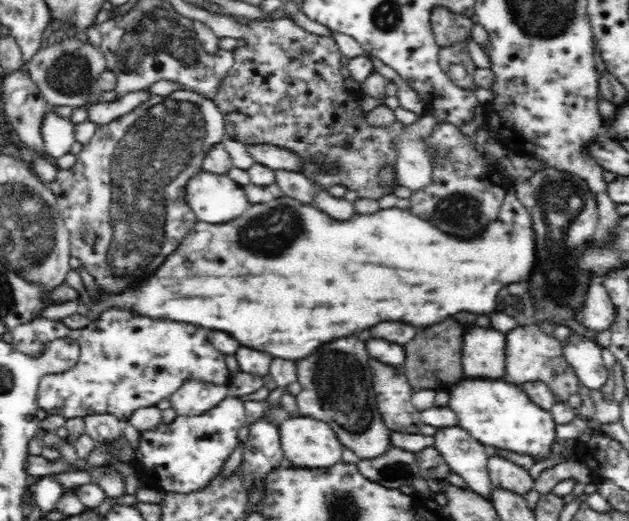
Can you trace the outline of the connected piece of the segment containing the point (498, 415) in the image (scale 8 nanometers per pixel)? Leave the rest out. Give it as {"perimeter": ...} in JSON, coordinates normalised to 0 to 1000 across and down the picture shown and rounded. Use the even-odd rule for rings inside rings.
{"perimeter":[[[734,722],[715,733],[712,779],[725,793],[727,814],[766,852],[852,877],[852,887],[873,883],[874,860],[884,850],[884,812],[876,791],[859,783],[831,743],[800,726]]]}

